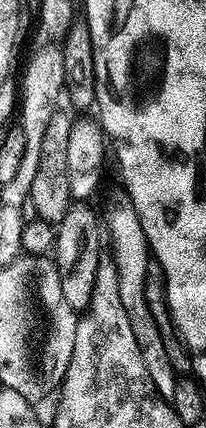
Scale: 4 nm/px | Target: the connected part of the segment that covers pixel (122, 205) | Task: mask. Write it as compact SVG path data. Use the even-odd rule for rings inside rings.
M117 191L112 197L112 237L116 240L114 260L116 268L120 270L118 291L122 294L122 307L126 307L130 327L134 327L134 339L138 343L138 351L142 351L142 363L146 363L146 371L161 397L171 399L178 375L174 367L170 367L166 347L162 347L162 331L158 331L158 323L154 323L154 315L150 315L150 307L146 303L146 279L150 264L148 240L142 231L142 223L134 211L132 201L123 191Z

